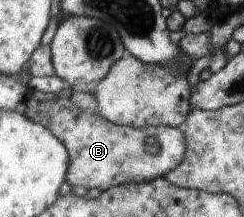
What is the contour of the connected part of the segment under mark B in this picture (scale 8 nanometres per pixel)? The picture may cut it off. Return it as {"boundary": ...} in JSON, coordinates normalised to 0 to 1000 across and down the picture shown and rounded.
{"boundary":[[[283,396],[270,424],[250,410],[234,433],[111,429],[74,521],[102,525],[135,562],[193,581],[230,641],[275,673],[287,705],[279,848],[344,871],[414,871],[467,853],[508,853],[525,834],[615,834],[672,816],[689,788],[721,779],[762,714],[762,641],[742,590],[533,585],[451,567],[402,521],[377,429],[311,415]]]}

